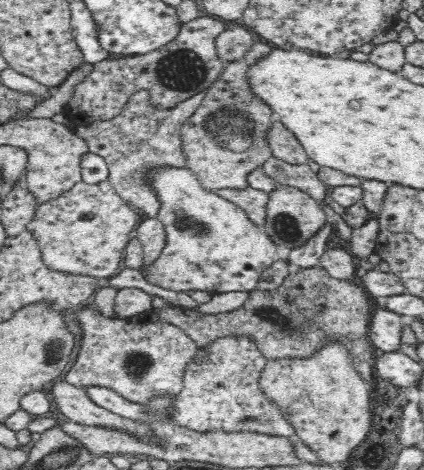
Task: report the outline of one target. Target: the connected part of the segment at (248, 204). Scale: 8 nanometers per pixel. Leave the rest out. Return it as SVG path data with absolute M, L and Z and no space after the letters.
M250 187L243 190L218 189L216 193L243 209L257 226L265 224L268 193Z

